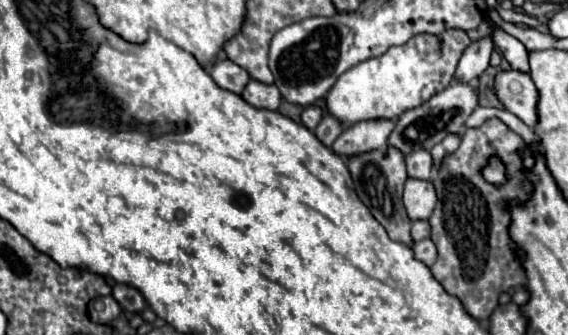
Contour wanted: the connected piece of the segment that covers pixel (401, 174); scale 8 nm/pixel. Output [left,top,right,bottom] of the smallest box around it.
[347,147,413,245]

